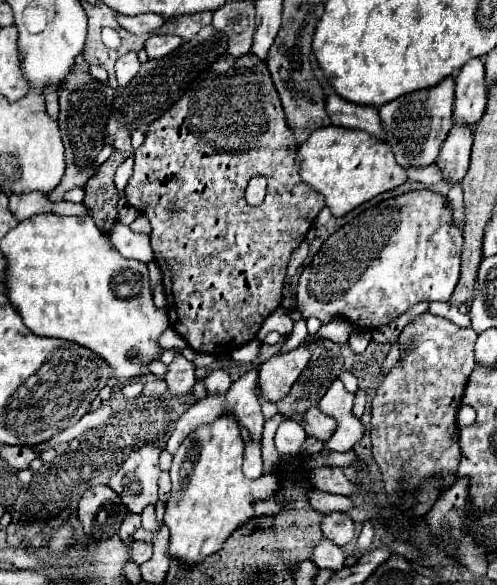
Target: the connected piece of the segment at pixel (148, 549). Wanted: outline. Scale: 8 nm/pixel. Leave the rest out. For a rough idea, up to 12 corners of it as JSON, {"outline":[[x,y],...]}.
{"outline":[[131,543],[131,559],[137,565],[149,561],[153,555],[153,545],[145,543],[143,551]]}

